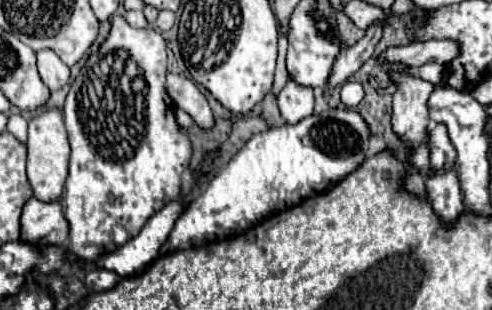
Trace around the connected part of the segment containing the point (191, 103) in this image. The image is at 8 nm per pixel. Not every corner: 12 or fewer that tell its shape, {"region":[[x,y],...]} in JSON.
{"region":[[178,74],[166,76],[174,104],[202,128],[214,126],[200,88]]}

